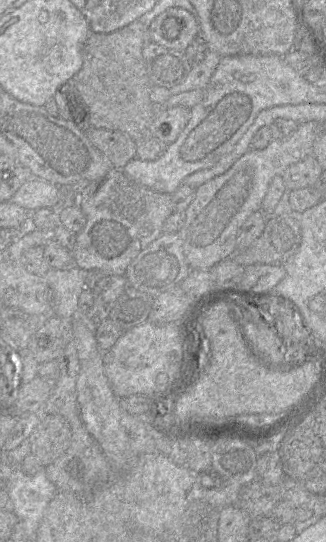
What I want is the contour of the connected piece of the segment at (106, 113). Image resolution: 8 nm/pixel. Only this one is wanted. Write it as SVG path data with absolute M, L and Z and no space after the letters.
M139 20L112 33L90 32L82 45L83 65L69 81L80 96L80 103L87 107L90 126L112 131L120 131L136 141L149 137L149 129L157 117L157 106L151 101L152 83L146 70L142 50L148 38L148 28Z

